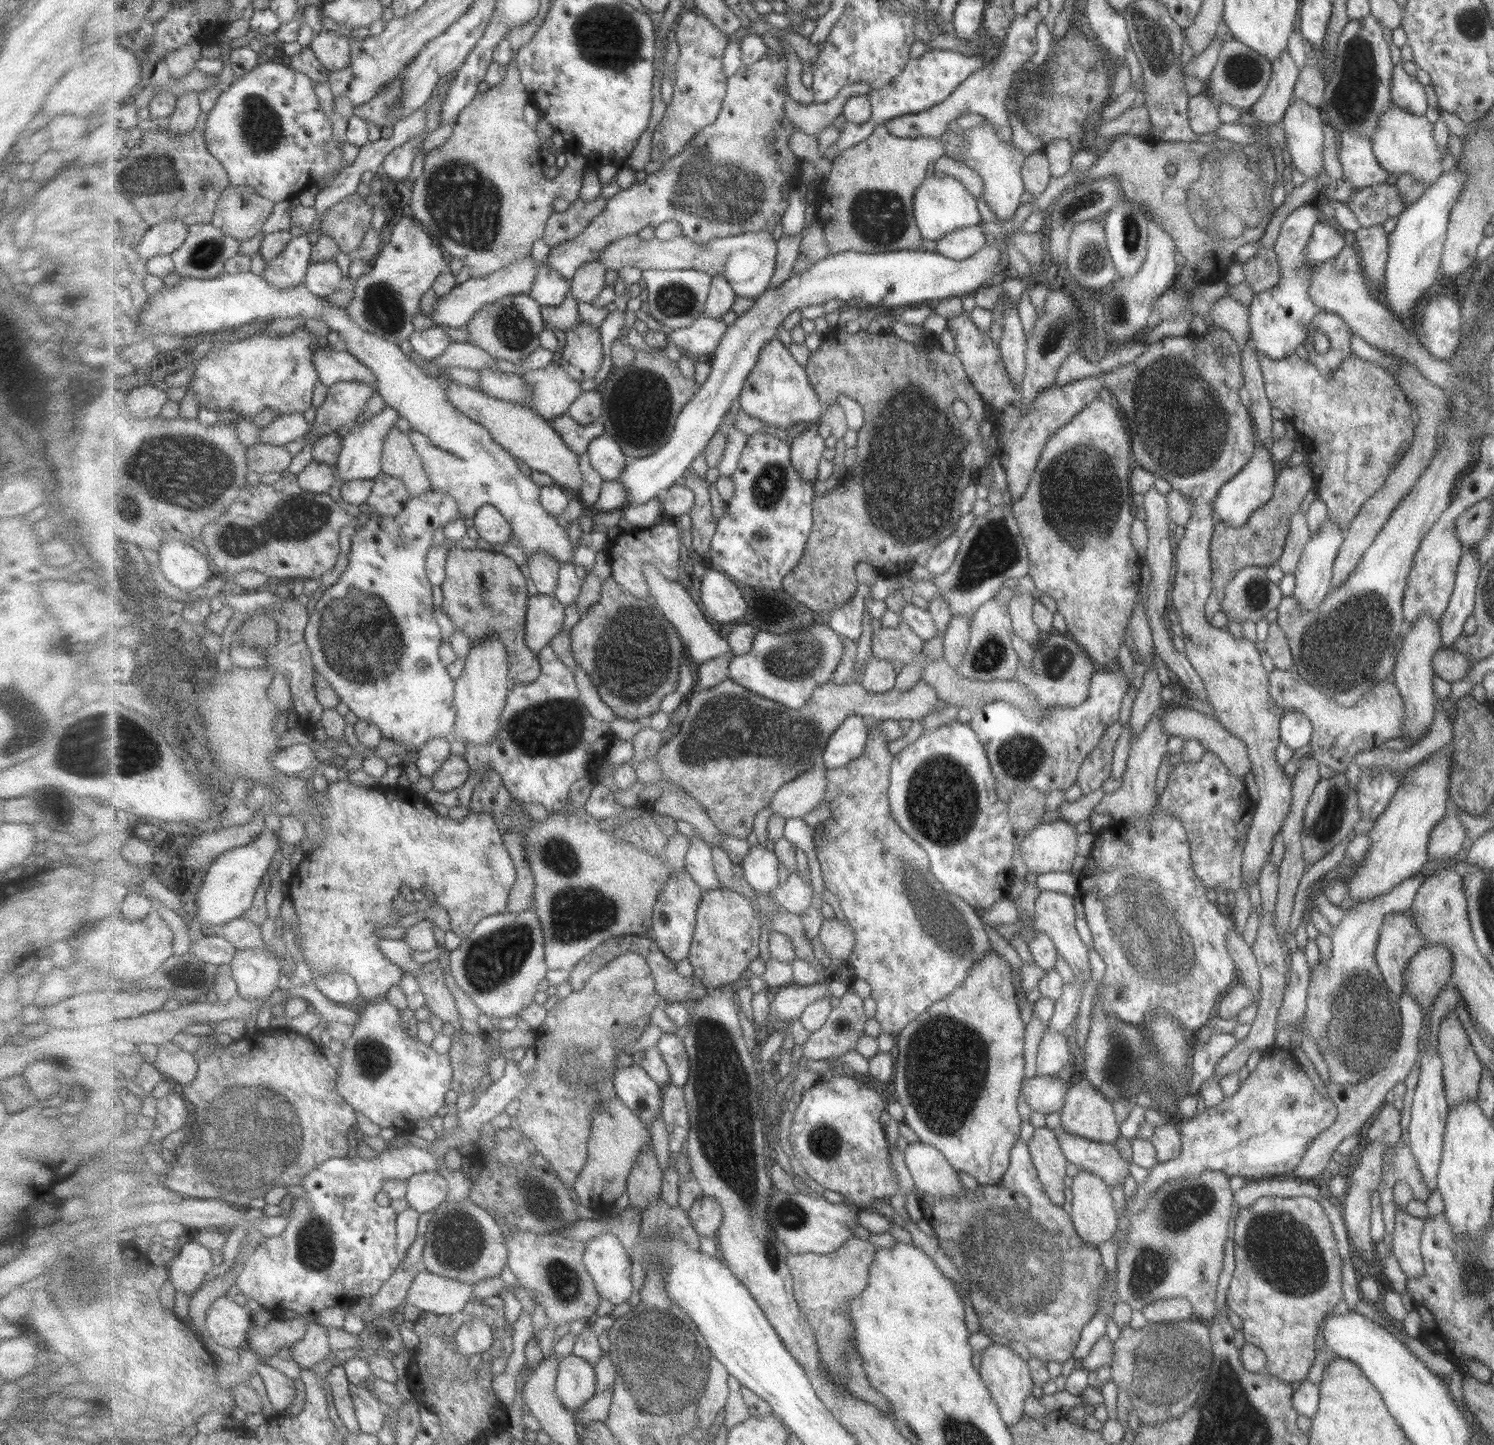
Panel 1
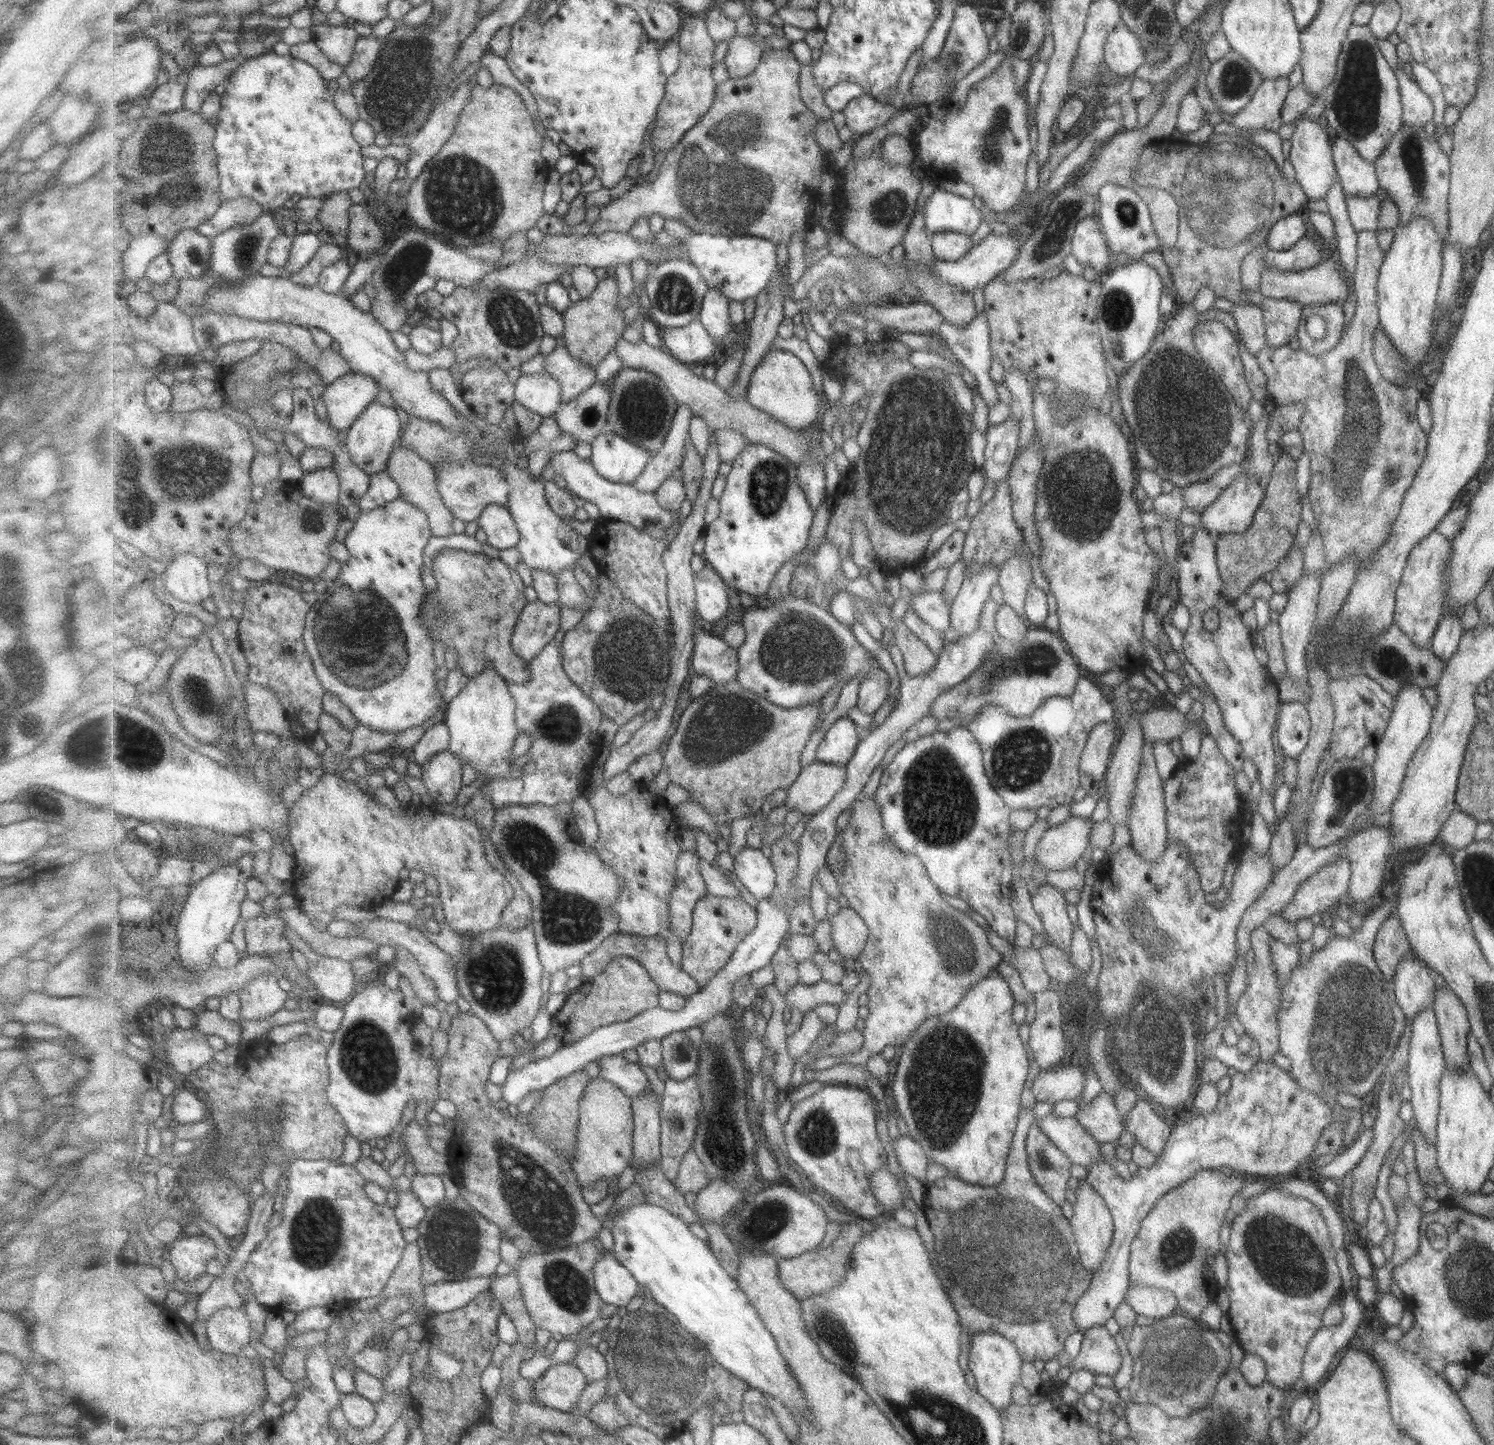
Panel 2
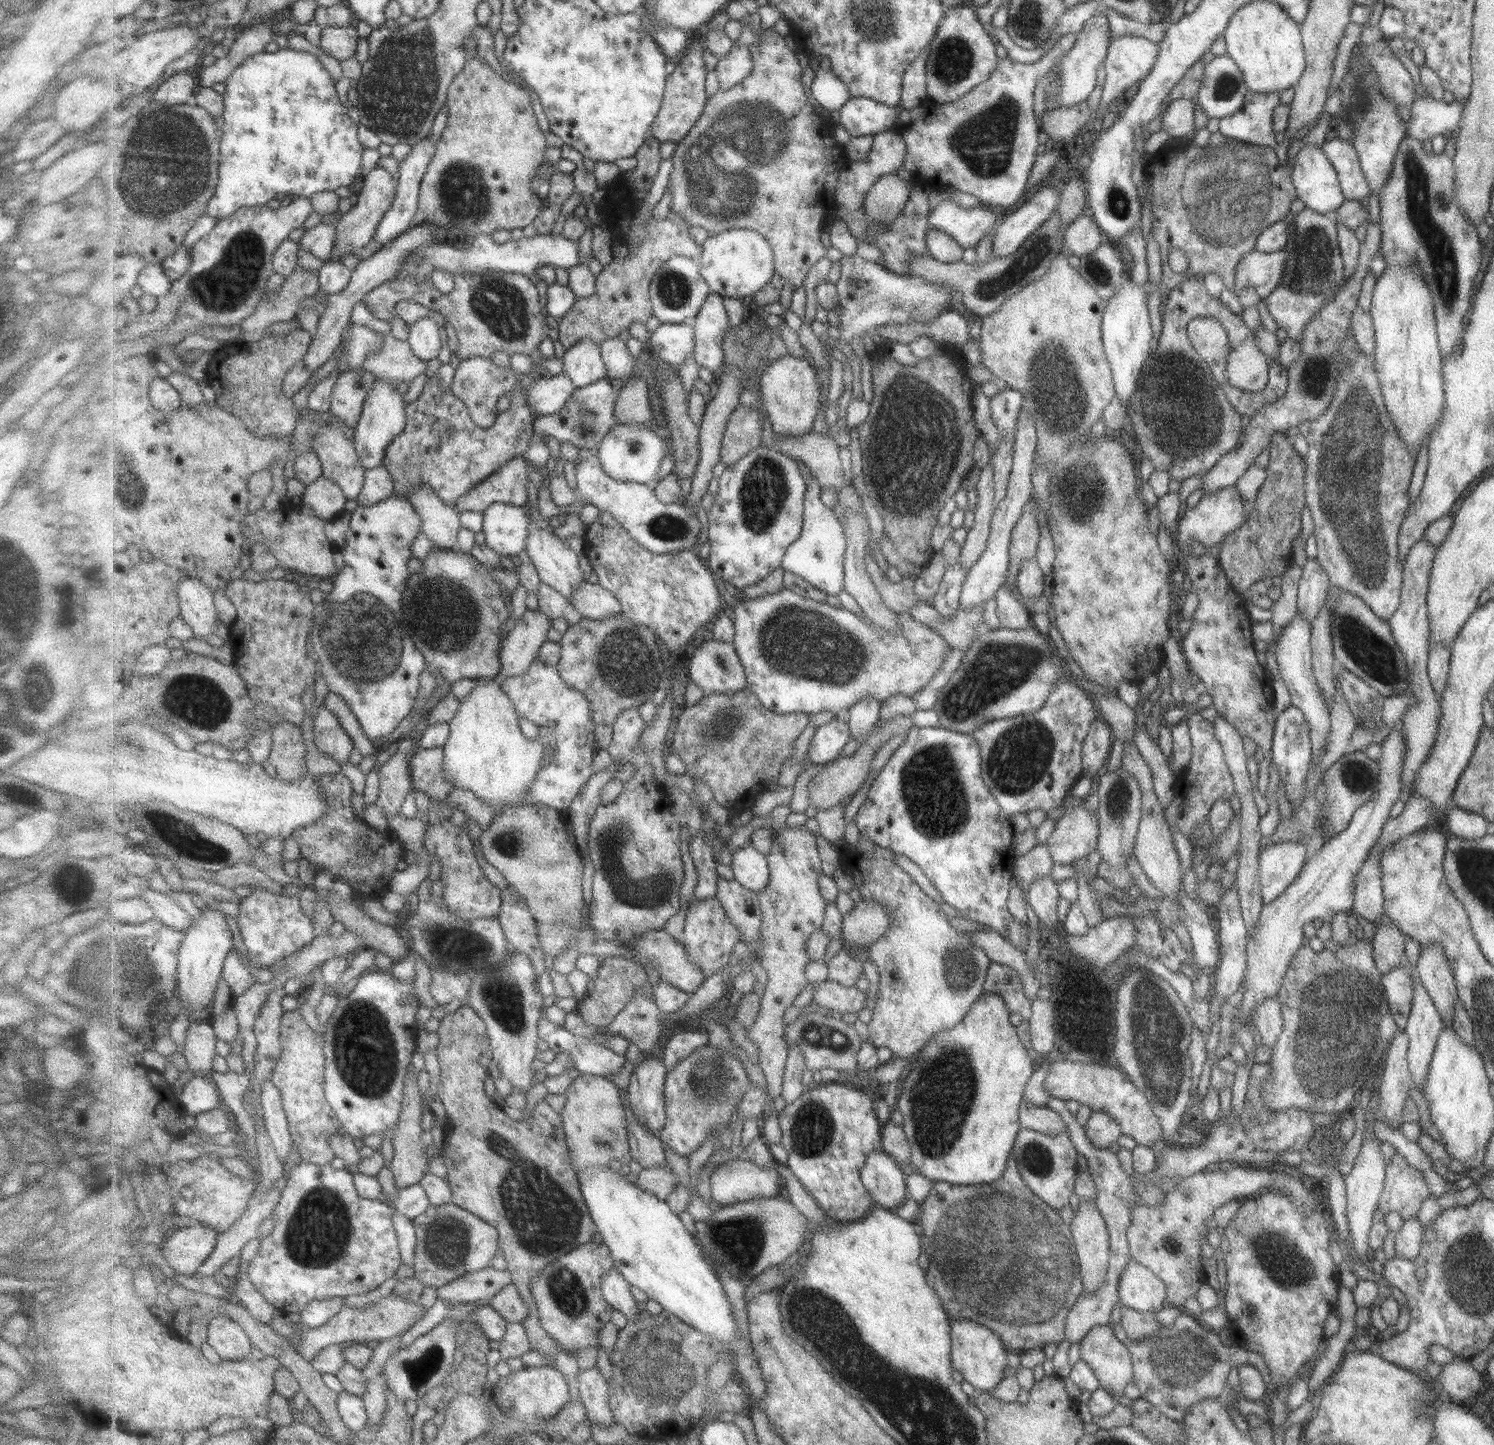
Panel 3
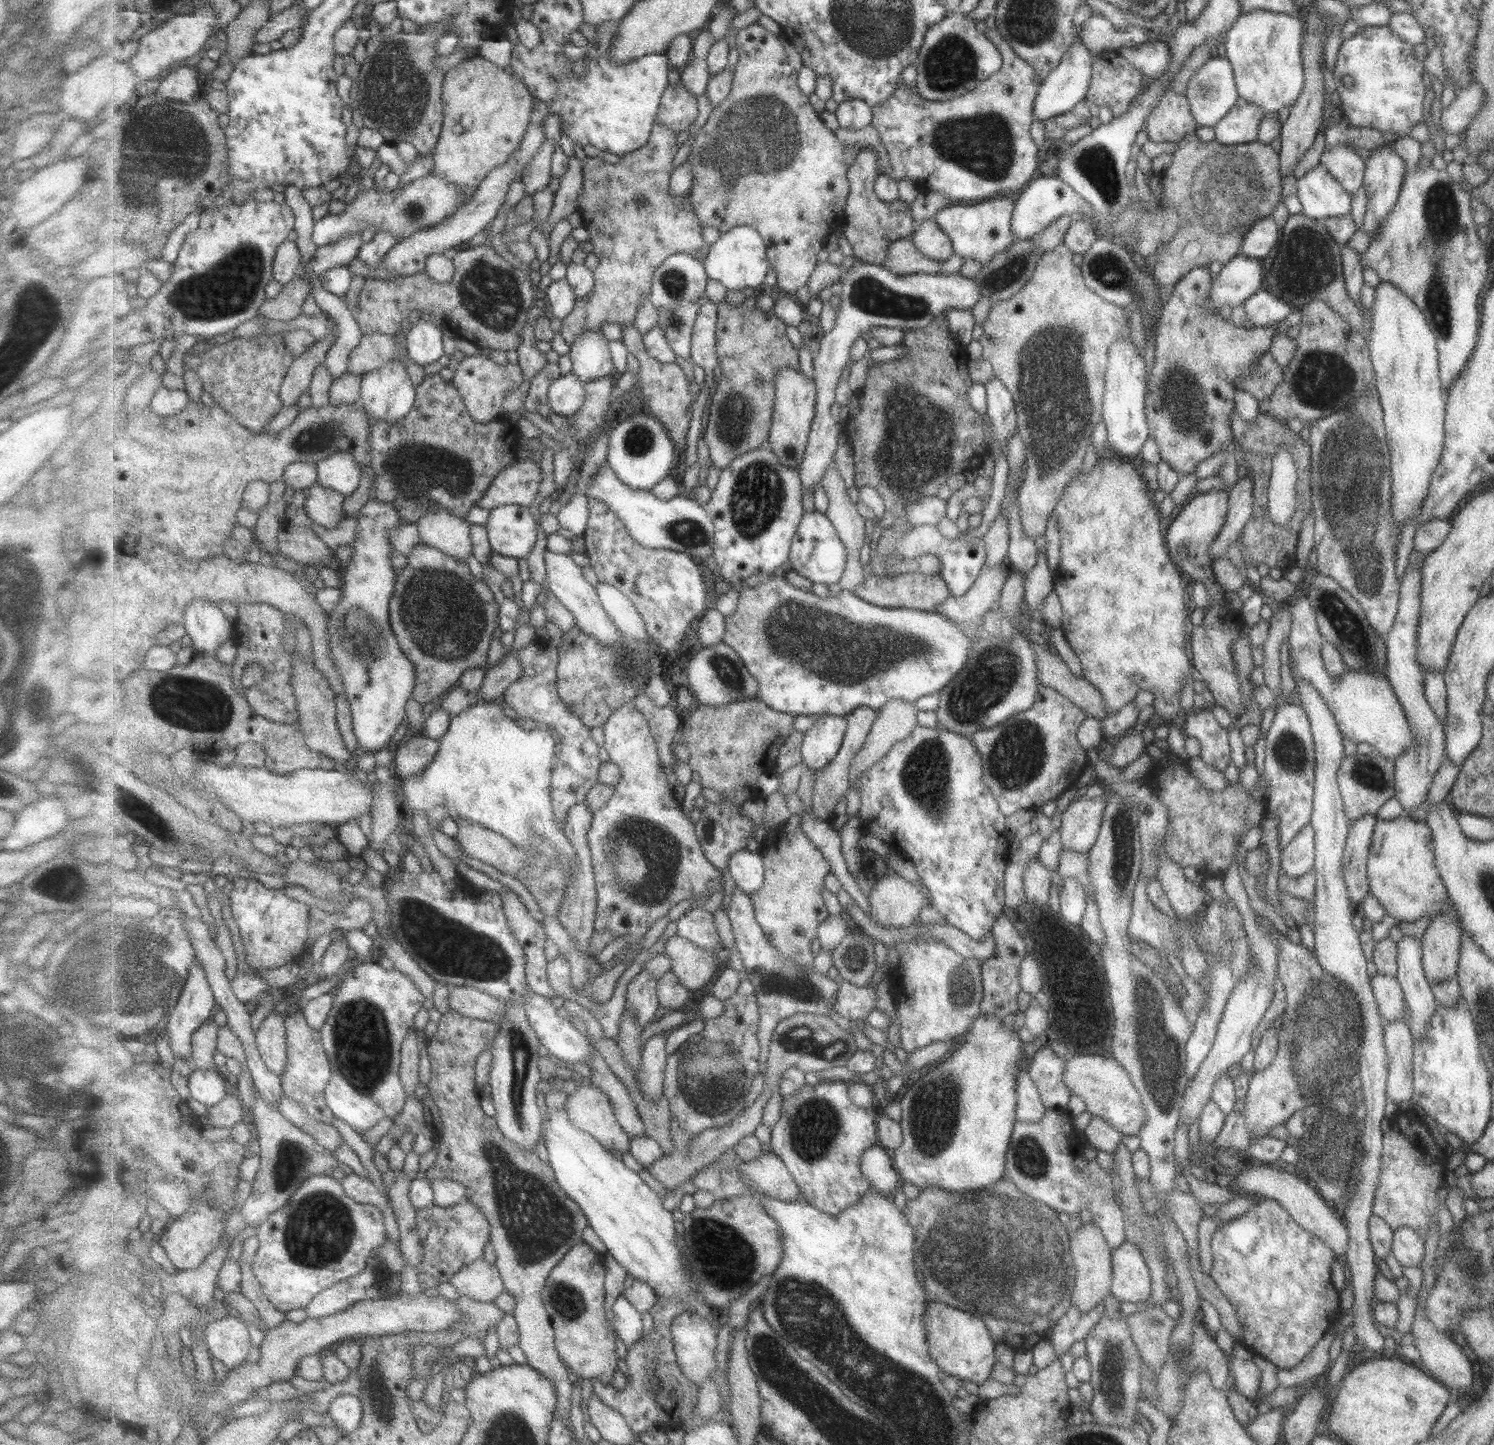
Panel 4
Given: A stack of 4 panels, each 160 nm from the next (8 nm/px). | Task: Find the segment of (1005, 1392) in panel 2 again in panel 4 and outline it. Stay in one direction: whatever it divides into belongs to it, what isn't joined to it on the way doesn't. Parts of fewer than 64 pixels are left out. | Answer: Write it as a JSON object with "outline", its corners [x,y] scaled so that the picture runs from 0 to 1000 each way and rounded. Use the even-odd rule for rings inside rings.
{"outline":[[[622,900],[618,917],[622,937],[624,937],[634,952],[640,952],[653,958],[658,958],[664,953],[667,933],[666,933],[667,928],[664,926],[659,913],[632,901]]]}

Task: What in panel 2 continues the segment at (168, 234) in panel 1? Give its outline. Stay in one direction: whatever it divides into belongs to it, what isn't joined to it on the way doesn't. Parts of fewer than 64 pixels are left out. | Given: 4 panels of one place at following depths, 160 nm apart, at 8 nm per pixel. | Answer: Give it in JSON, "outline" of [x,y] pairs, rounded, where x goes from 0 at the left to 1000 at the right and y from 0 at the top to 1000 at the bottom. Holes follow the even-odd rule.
{"outline":[[[93,163],[82,176],[82,185],[85,194],[96,198],[100,182],[108,176],[112,175],[113,167],[108,163]]]}

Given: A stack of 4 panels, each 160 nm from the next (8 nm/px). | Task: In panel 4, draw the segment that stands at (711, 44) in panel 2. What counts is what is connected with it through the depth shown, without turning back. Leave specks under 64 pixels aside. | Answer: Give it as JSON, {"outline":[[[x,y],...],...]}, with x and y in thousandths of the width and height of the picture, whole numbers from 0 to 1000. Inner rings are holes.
{"outline":[[[455,55],[449,57],[445,62],[439,86],[444,86],[454,92],[461,91],[467,82],[467,66],[463,65]]]}

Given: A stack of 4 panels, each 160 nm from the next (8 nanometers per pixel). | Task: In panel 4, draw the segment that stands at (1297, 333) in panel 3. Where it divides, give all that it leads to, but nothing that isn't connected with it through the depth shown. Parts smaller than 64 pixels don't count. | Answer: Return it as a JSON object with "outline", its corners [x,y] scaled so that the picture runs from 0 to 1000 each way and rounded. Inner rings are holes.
{"outline":[[[847,201],[841,201],[836,207],[831,210],[834,221],[837,221],[839,226],[851,226],[859,223],[868,212],[864,212],[852,203],[848,203]]]}

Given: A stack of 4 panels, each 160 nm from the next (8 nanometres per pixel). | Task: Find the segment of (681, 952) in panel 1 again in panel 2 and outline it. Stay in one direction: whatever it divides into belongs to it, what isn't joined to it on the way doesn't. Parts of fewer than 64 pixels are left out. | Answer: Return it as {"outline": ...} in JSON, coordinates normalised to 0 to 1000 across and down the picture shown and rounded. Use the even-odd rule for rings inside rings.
{"outline":[[[459,588],[455,592],[453,597],[453,609],[448,620],[448,644],[456,650],[457,653],[459,649],[463,646],[465,639],[465,630],[467,627],[467,624],[474,619],[472,608],[469,606],[468,601],[468,591],[467,590],[461,590]]]}

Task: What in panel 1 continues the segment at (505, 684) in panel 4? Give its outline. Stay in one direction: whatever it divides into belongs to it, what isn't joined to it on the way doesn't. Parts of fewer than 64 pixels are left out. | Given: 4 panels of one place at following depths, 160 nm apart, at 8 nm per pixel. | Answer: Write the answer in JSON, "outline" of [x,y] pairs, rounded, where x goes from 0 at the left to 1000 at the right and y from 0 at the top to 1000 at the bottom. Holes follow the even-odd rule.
{"outline":[[[370,412],[356,412],[353,415],[352,426],[352,446],[358,452],[365,447],[378,435],[379,419]]]}

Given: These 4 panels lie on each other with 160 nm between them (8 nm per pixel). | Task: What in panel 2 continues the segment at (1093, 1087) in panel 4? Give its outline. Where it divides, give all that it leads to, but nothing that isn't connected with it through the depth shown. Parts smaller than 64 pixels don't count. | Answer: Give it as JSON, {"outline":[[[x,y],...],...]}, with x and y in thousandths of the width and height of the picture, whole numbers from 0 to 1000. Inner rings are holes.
{"outline":[[[718,735],[718,739],[712,739],[707,738],[702,741],[695,741],[690,749],[689,755],[693,763],[702,763],[704,765],[705,763],[710,761],[721,761],[725,753],[725,738],[724,736]],[[762,759],[752,781],[758,785],[761,792],[774,800],[782,789],[784,780],[783,773],[777,771]]]}

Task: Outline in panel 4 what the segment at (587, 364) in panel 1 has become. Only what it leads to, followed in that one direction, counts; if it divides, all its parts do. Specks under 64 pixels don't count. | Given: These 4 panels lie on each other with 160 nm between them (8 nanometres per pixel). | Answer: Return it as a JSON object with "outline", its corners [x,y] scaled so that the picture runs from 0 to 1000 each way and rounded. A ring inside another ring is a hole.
{"outline":[[[438,86],[436,90],[436,93],[434,97],[434,99],[429,103],[425,105],[418,107],[417,109],[411,113],[404,112],[401,109],[392,109],[392,111],[390,113],[390,116],[390,132],[389,135],[386,137],[388,142],[386,143],[386,146],[388,146],[390,149],[390,157],[394,161],[394,167],[398,170],[397,175],[400,178],[401,183],[398,187],[398,192],[399,192],[399,199],[397,202],[394,205],[389,206],[385,210],[384,216],[380,219],[376,222],[376,226],[374,230],[376,234],[379,236],[379,238],[382,240],[383,238],[387,235],[388,231],[392,230],[402,230],[404,224],[413,224],[414,226],[417,225],[424,225],[425,221],[426,221],[426,217],[428,217],[428,211],[432,208],[432,206],[436,206],[436,202],[436,192],[438,191],[440,185],[442,185],[445,180],[447,180],[450,176],[453,176],[454,175],[458,175],[464,178],[467,180],[472,181],[472,179],[475,176],[475,173],[476,173],[476,170],[472,167],[471,157],[467,151],[466,145],[463,142],[463,140],[459,136],[450,136],[448,133],[448,125],[450,123],[450,119],[452,118],[450,115],[450,110],[452,107],[454,105],[456,101],[453,100],[453,91],[446,89],[444,86]]]}

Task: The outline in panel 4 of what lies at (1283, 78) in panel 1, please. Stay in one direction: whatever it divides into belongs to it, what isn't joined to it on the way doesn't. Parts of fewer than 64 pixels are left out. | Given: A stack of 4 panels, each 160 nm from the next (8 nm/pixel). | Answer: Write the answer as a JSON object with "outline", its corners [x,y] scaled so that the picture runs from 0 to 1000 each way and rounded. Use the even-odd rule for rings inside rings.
{"outline":[[[831,69],[813,87],[813,96],[816,100],[826,100],[841,97],[842,87],[846,79],[842,73]]]}

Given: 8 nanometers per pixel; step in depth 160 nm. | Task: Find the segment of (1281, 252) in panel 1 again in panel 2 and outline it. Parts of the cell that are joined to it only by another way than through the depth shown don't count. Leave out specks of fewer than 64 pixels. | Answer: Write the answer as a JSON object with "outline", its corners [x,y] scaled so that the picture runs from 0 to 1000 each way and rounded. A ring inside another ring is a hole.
{"outline":[[[867,147],[857,150],[853,154],[847,164],[848,172],[855,174],[864,172],[873,163],[873,156],[871,149]],[[845,206],[843,210],[843,214],[845,217],[845,230],[847,239],[851,241],[860,239],[863,234],[867,233],[867,229],[868,229],[868,225],[871,222],[871,212],[868,209]]]}

